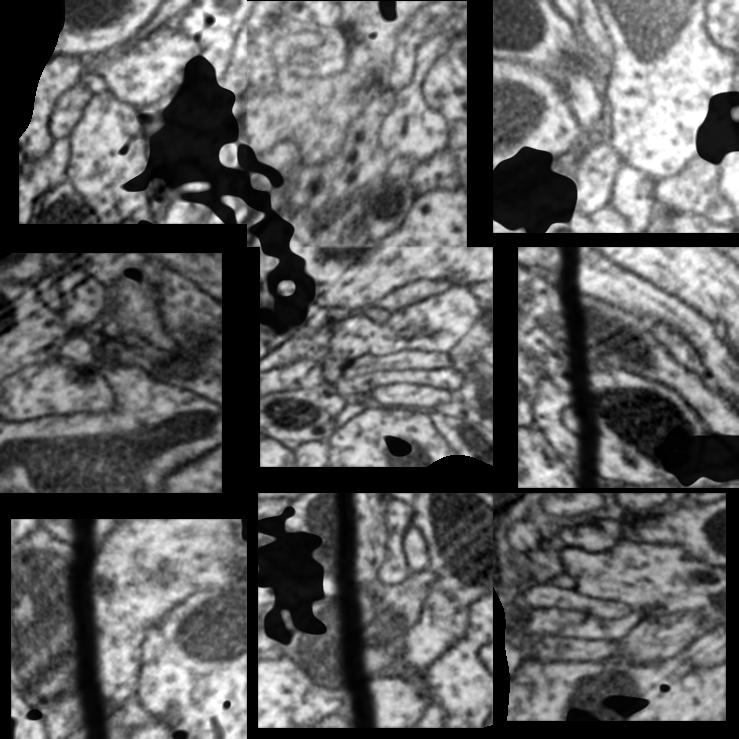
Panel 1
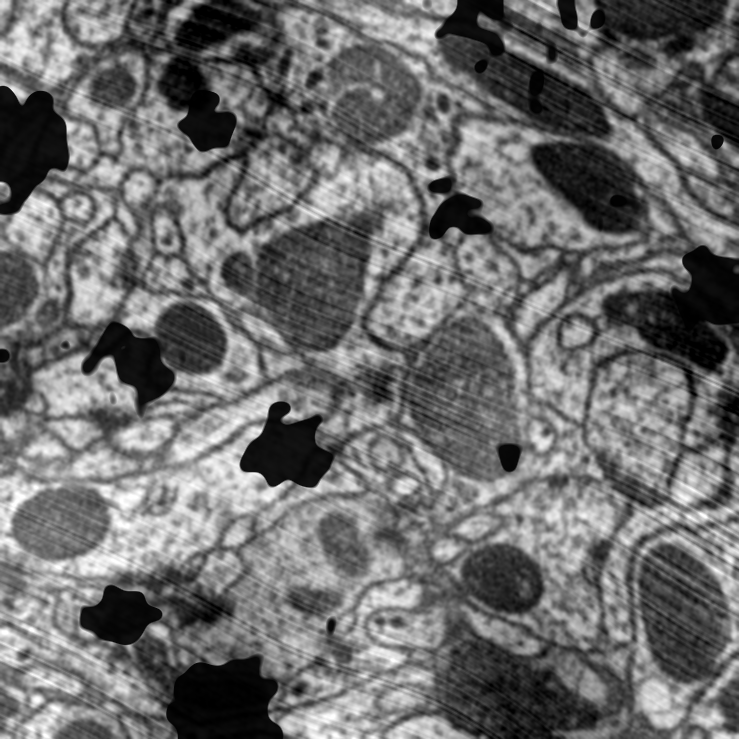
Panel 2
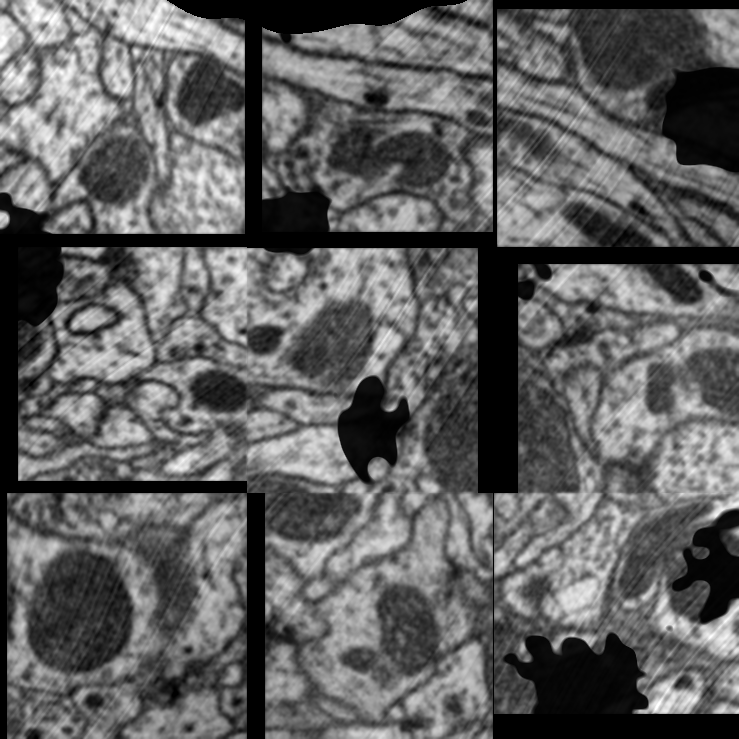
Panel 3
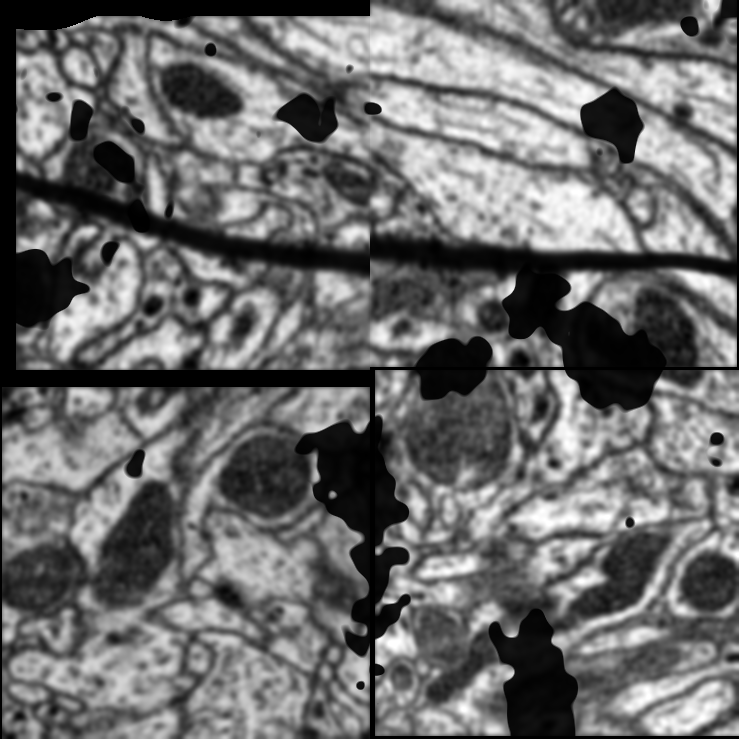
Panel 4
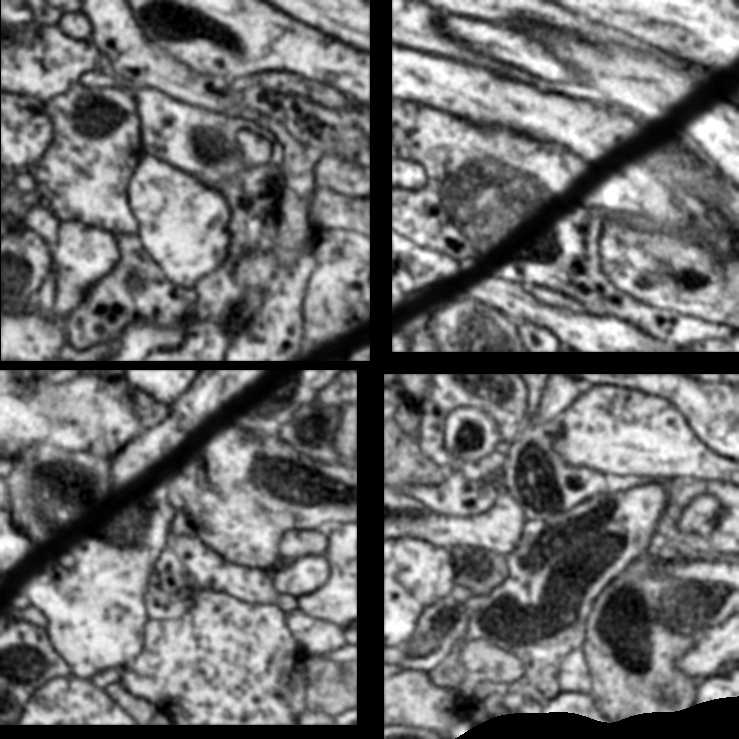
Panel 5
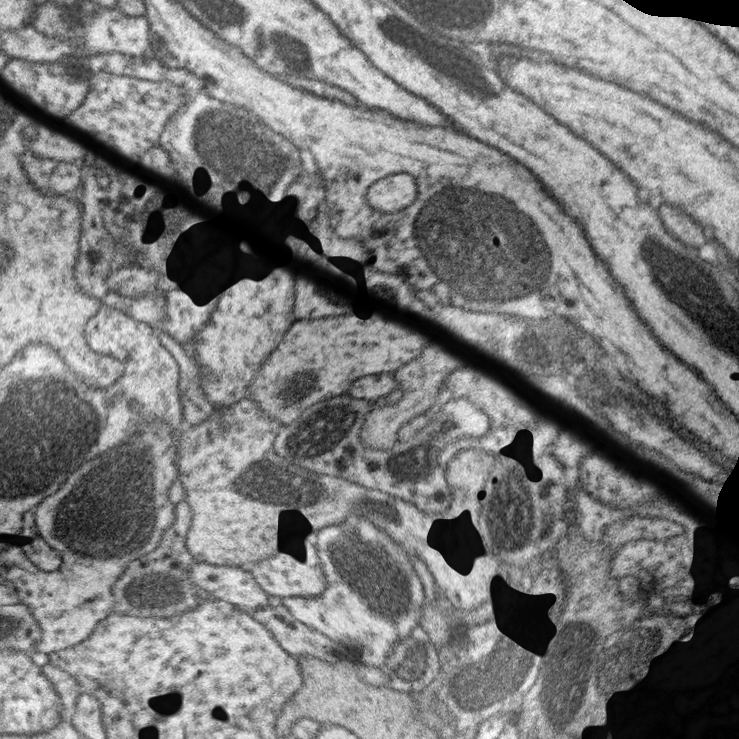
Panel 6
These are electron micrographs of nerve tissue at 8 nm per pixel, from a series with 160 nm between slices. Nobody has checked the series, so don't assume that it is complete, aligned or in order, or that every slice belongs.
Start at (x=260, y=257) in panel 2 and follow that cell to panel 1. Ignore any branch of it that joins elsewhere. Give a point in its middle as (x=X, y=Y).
(x=671, y=86)

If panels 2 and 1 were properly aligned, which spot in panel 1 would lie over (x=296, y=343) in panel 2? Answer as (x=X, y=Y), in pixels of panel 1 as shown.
(x=630, y=50)

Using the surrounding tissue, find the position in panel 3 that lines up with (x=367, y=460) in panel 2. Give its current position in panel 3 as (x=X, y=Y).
(x=421, y=511)

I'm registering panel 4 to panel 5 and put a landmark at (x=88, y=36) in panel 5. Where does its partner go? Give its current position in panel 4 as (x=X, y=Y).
(x=94, y=83)

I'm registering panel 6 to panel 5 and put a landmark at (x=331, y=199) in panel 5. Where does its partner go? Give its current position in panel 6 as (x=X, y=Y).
(x=340, y=220)

